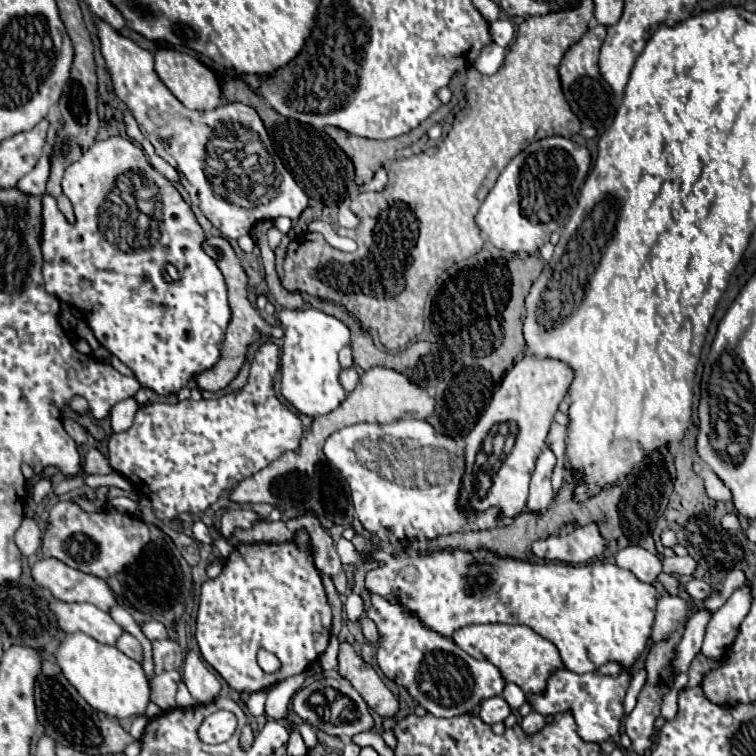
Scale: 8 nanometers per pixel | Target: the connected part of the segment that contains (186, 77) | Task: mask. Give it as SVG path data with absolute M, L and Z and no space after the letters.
M160 48L154 54L154 70L164 82L164 86L186 106L192 110L212 110L220 104L220 84L212 70L208 70L204 64L200 64L196 58L184 52Z

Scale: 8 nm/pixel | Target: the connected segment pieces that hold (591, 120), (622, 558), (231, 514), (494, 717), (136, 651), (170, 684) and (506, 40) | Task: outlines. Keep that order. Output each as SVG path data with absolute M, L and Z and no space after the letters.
M598 24L598 26L590 28L576 44L572 44L568 48L568 52L564 54L560 68L558 68L564 98L570 104L572 112L578 116L582 126L594 126L598 132L604 132L610 128L610 124L616 116L616 108L620 104L618 96L612 92L612 88L604 82L604 78L598 72L598 52L604 42L604 36L606 36L606 26Z
M626 546L616 554L616 564L620 568L628 568L636 572L638 580L654 582L656 576L662 572L662 564L656 554L644 550L642 546Z
M226 510L222 514L222 536L228 538L232 534L234 528L250 528L260 516L256 512L250 512L250 510Z
M492 696L492 698L486 698L482 700L482 706L480 706L480 718L486 722L486 724L496 724L496 722L504 722L506 716L512 712L512 708L508 706L508 702L502 698L502 696Z
M126 632L124 636L120 636L120 640L118 640L116 648L118 648L118 650L122 650L126 656L130 656L130 658L132 658L132 660L136 660L136 662L142 662L142 660L144 660L140 642L138 642L132 634L128 634L128 632Z
M170 670L170 672L162 672L154 676L150 684L150 700L156 702L162 710L174 710L178 680L180 680L178 670Z
M496 20L490 24L490 34L492 34L492 40L500 46L508 46L514 38L514 28L512 28L512 23L508 20Z

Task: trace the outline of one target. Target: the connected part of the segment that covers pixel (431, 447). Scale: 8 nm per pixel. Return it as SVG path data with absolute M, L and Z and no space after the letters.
M426 422L352 424L330 434L322 450L346 478L358 520L380 542L396 544L404 538L438 538L460 530L484 530L498 524L498 508L470 514L458 508L458 486L464 474L464 444L450 436L438 438L434 428Z

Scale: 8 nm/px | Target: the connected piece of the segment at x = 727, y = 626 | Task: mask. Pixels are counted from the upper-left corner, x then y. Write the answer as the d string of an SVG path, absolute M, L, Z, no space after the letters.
M748 584L736 588L732 596L726 600L724 606L720 606L712 620L708 622L702 654L706 658L722 658L726 648L732 646L732 640L738 634L740 622L750 612L752 606L752 588Z

